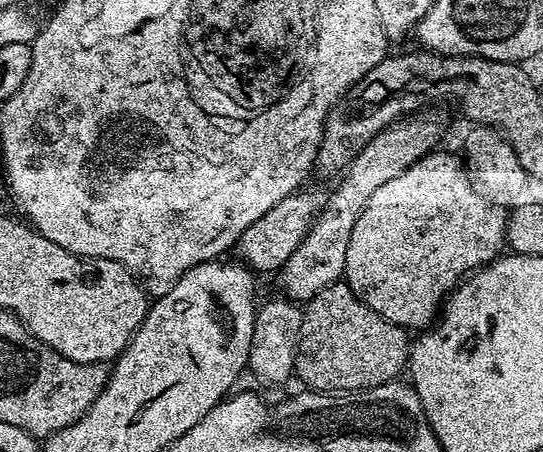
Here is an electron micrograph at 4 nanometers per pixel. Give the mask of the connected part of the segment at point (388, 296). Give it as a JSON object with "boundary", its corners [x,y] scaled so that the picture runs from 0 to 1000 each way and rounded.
{"boundary":[[[803,332],[731,385],[731,394],[716,394],[716,403],[672,447],[672,465],[665,465],[665,482],[657,482],[650,518],[643,518],[632,591],[637,628],[672,677],[738,726],[785,728],[810,697],[810,675],[845,635],[855,613],[919,573],[928,555],[934,529],[928,462],[878,420],[862,374],[860,381],[853,374],[855,356],[843,350]]]}

